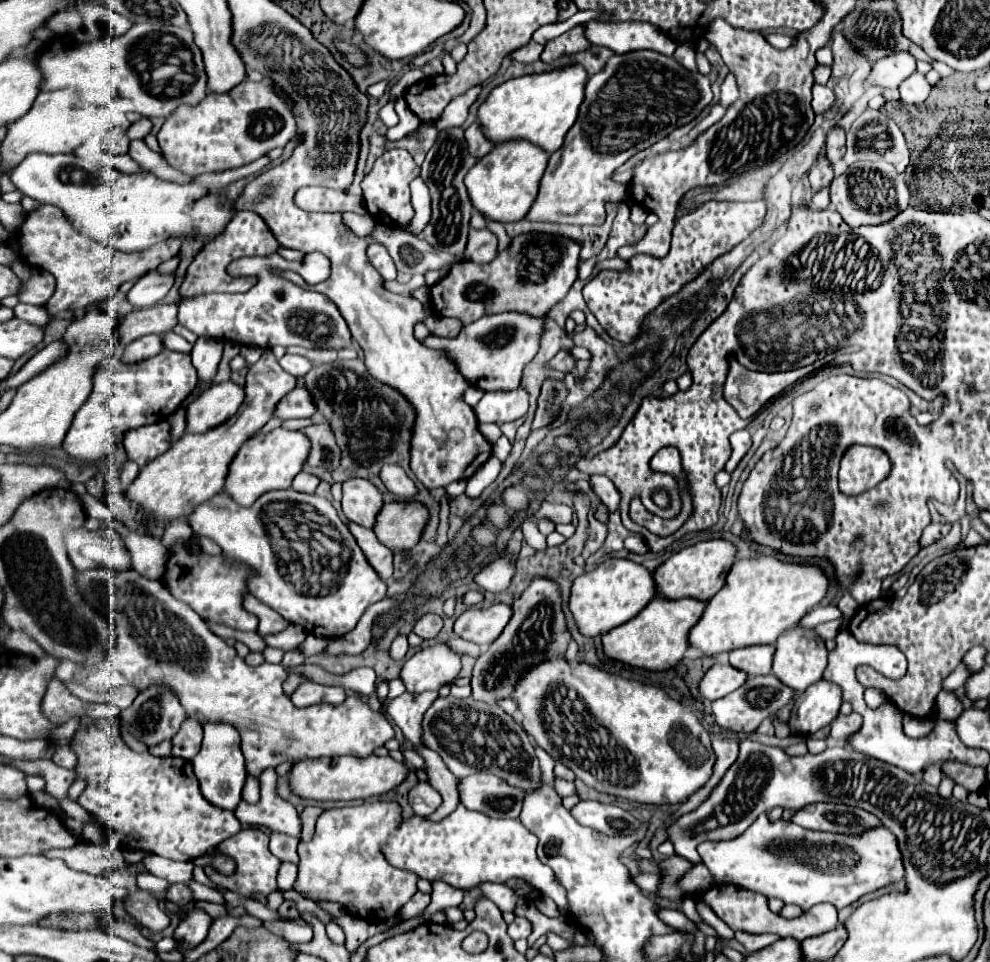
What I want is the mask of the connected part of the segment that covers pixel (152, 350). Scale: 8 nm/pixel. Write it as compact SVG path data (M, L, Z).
M146 335L146 337L140 337L140 339L126 345L120 361L126 361L126 365L134 365L134 363L140 363L148 357L154 357L160 351L162 351L162 337L160 335Z

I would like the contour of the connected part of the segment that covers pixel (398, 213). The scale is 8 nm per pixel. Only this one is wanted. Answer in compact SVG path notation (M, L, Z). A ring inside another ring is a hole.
M390 149L380 159L376 159L372 171L362 181L366 209L376 221L394 227L410 227L414 209L410 205L410 181L420 175L420 167L414 163L412 155L406 149Z

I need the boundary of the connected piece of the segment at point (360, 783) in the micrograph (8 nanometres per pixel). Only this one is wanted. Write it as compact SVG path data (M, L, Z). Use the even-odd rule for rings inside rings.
M390 755L386 757L332 757L332 759L308 759L300 761L290 771L290 787L302 799L314 801L354 801L368 799L374 795L384 795L394 787L402 785L410 773L410 767L402 761L394 761Z

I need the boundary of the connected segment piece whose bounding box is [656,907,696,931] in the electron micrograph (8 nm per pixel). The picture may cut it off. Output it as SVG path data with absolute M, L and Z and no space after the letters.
M660 907L656 913L658 913L658 917L660 917L666 925L670 925L670 927L674 927L674 929L696 931L696 925L694 925L682 911L678 911L678 909L666 909L666 907Z

